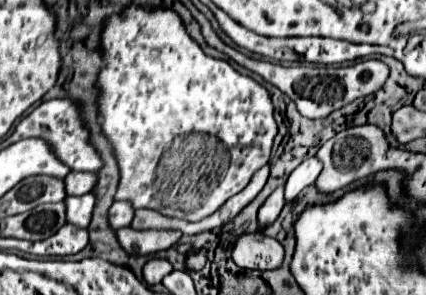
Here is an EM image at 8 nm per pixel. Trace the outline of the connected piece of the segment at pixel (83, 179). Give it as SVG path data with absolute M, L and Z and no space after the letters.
M70 173L64 177L66 195L84 195L94 187L96 173Z

